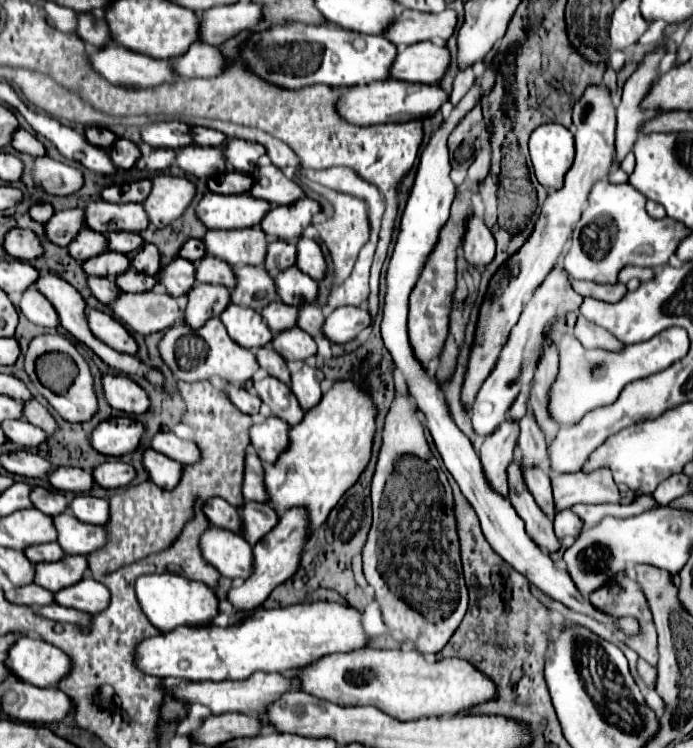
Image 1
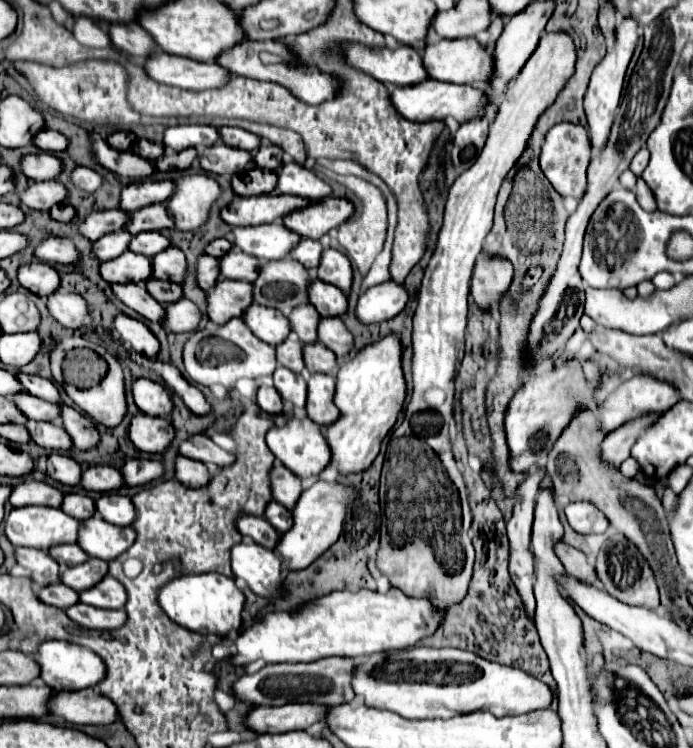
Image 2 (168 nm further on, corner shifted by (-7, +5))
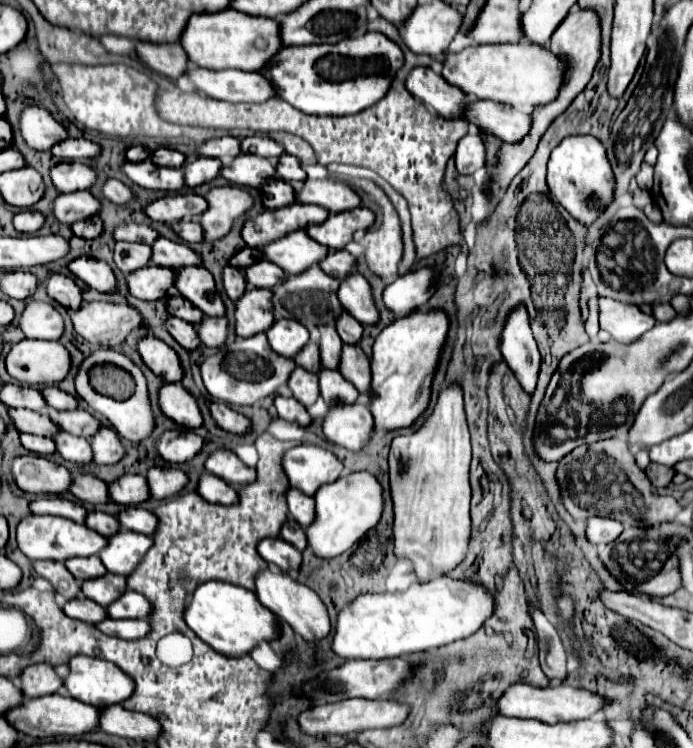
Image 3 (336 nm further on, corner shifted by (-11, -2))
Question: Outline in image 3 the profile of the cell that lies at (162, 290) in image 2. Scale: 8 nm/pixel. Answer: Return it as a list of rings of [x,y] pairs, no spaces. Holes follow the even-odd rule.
[[[174,295],[168,299],[168,313],[172,317],[180,317],[192,325],[196,325],[204,319],[204,313],[200,313],[200,309],[196,309],[186,297],[180,297],[180,295]]]

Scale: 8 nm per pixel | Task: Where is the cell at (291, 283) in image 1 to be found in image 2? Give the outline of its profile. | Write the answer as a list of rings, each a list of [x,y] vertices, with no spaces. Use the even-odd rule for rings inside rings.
[[[314,278],[308,284],[308,300],[310,304],[320,312],[320,316],[324,314],[332,314],[332,316],[340,316],[346,312],[346,296],[332,284],[326,284],[318,278]]]

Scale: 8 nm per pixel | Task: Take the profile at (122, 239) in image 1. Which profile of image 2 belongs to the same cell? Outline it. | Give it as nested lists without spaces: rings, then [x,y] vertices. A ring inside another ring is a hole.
[[[140,232],[130,242],[132,252],[144,254],[148,258],[152,258],[152,254],[158,254],[160,250],[166,250],[168,246],[170,246],[170,240],[160,232]]]

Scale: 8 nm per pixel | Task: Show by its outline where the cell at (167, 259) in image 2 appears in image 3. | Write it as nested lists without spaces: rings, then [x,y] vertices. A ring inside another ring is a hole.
[[[182,267],[176,275],[176,289],[192,301],[208,317],[224,317],[226,307],[222,299],[216,301],[216,283],[208,269],[204,267]]]

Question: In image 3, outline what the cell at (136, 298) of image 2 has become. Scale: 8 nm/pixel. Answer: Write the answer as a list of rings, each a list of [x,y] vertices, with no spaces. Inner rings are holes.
[[[170,317],[170,319],[166,321],[166,327],[168,327],[168,331],[172,333],[172,337],[174,337],[184,349],[188,349],[188,351],[200,349],[202,341],[200,341],[198,333],[196,333],[196,329],[194,329],[192,325],[188,325],[186,321],[180,321],[178,317]]]

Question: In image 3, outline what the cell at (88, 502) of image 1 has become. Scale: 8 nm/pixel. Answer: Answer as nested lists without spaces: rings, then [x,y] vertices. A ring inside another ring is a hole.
[[[126,507],[118,515],[118,521],[124,529],[130,529],[142,535],[154,535],[158,527],[158,517],[152,511],[146,511],[142,507]]]

